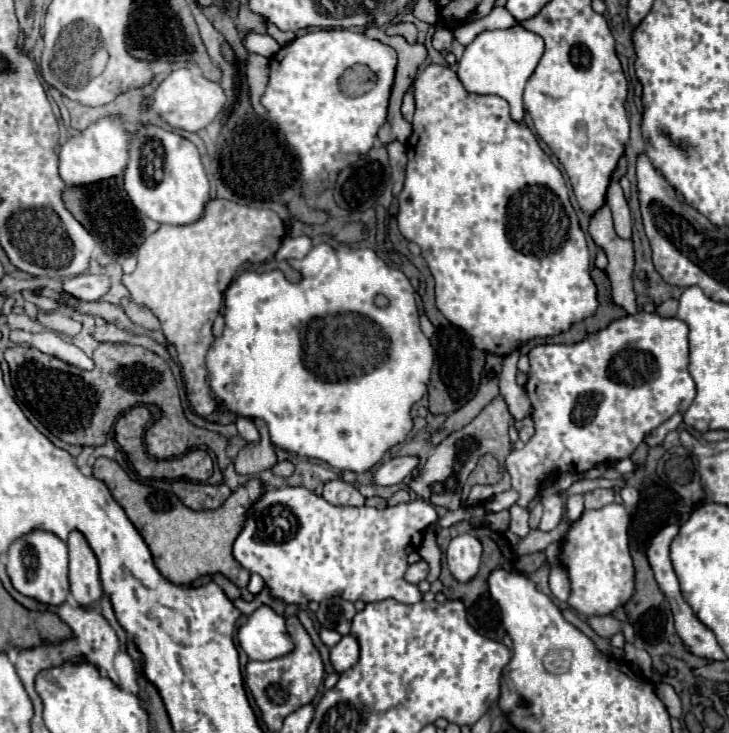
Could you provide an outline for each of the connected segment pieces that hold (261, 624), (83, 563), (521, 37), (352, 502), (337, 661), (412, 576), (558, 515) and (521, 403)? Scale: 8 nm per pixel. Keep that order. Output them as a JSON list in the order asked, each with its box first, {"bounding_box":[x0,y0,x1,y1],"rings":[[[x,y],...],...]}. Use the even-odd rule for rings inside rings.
[{"bounding_box":[238,607,294,661],"rings":[[[260,607],[248,617],[238,629],[238,641],[252,661],[278,659],[294,647],[284,617],[276,615],[270,607]]]},{"bounding_box":[70,533,102,607],"rings":[[[70,533],[70,593],[82,607],[100,601],[102,585],[98,577],[98,561],[80,533]]]},{"bounding_box":[458,27,544,121],"rings":[[[522,27],[516,29],[494,29],[482,31],[466,49],[458,63],[458,77],[464,83],[466,91],[480,95],[498,95],[510,103],[510,115],[514,121],[524,119],[522,91],[536,69],[544,53],[544,41],[540,35],[530,33]]]},{"bounding_box":[322,479,364,507],"rings":[[[340,479],[324,483],[322,497],[332,505],[350,505],[350,507],[364,505],[364,497],[360,495],[360,491]]]},{"bounding_box":[330,635,360,673],"rings":[[[344,635],[342,641],[330,649],[330,661],[338,673],[344,673],[352,665],[356,665],[358,657],[360,657],[360,645],[354,635]]]},{"bounding_box":[406,559,428,583],"rings":[[[420,559],[418,563],[410,565],[408,571],[406,571],[406,581],[408,583],[420,583],[422,579],[426,579],[428,575],[428,563],[424,559]]]},{"bounding_box":[540,495,562,531],"rings":[[[552,495],[544,501],[544,515],[540,521],[540,531],[552,531],[562,519],[562,499],[560,495]]]},{"bounding_box":[500,351,532,431],"rings":[[[512,351],[510,355],[504,357],[504,363],[502,363],[502,373],[500,373],[500,397],[504,399],[514,423],[516,423],[516,429],[520,431],[522,427],[522,419],[530,415],[532,407],[530,407],[530,399],[526,395],[526,391],[516,383],[516,361],[518,361],[520,353],[518,351]]]}]

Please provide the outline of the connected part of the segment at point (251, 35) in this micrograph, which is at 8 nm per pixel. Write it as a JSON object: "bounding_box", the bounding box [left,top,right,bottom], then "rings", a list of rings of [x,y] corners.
{"bounding_box":[242,31,280,59],"rings":[[[256,31],[244,33],[244,35],[242,35],[242,43],[246,45],[246,49],[248,49],[250,53],[258,53],[258,55],[268,57],[268,59],[280,49],[280,45],[278,45],[270,35],[260,35],[260,33],[256,33]]]}

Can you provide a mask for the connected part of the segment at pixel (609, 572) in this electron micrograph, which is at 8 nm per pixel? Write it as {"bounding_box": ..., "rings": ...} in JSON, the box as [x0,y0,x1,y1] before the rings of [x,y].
{"bounding_box":[560,503,634,615],"rings":[[[610,503],[596,511],[584,511],[562,539],[560,561],[568,571],[572,595],[568,603],[584,615],[608,615],[634,593],[634,567],[628,551],[630,513],[624,505]]]}

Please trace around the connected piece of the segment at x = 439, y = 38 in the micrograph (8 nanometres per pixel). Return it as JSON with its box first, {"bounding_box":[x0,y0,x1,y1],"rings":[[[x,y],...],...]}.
{"bounding_box":[432,27,454,51],"rings":[[[438,27],[436,33],[434,33],[434,37],[432,37],[432,47],[436,51],[448,51],[450,45],[452,45],[452,39],[454,39],[452,31],[448,31],[446,27]]]}

